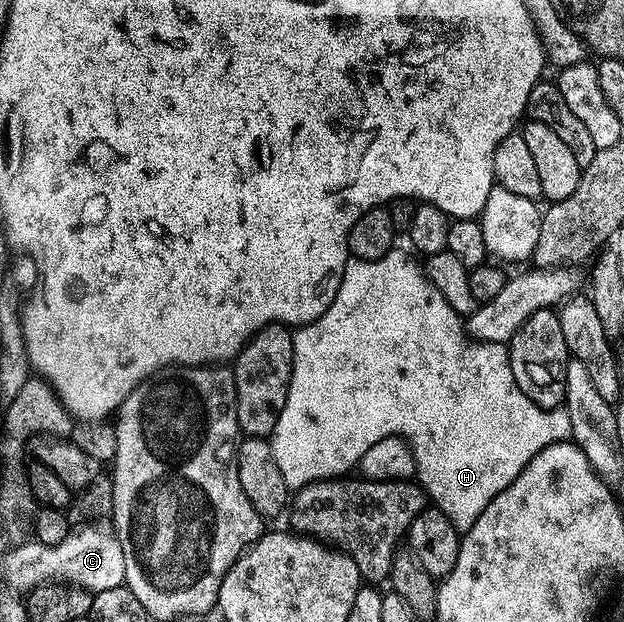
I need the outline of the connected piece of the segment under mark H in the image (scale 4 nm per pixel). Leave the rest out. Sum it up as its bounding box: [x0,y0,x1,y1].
[268,250,571,534]

